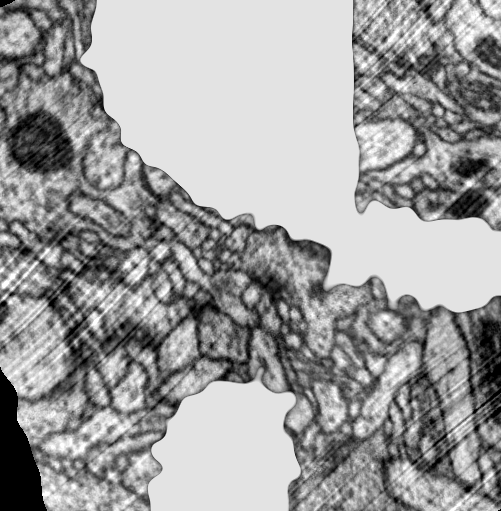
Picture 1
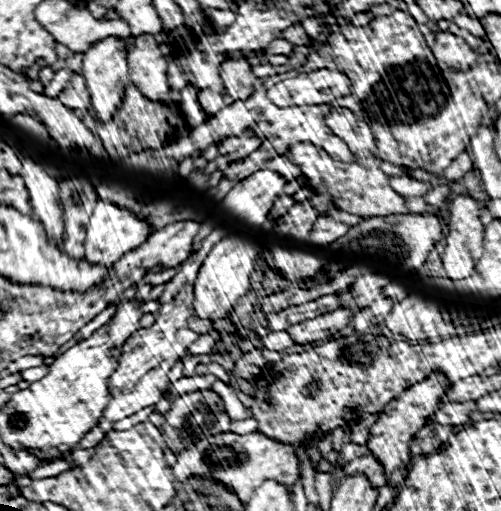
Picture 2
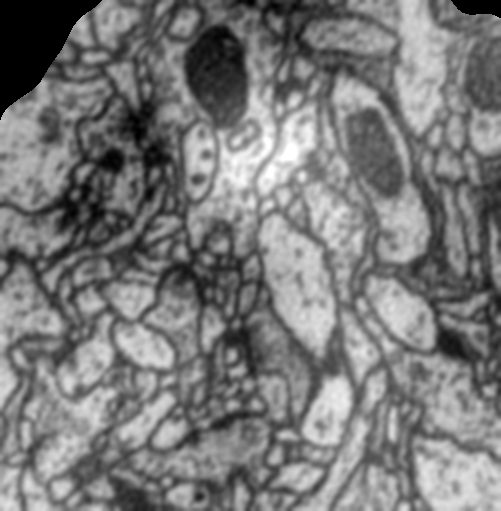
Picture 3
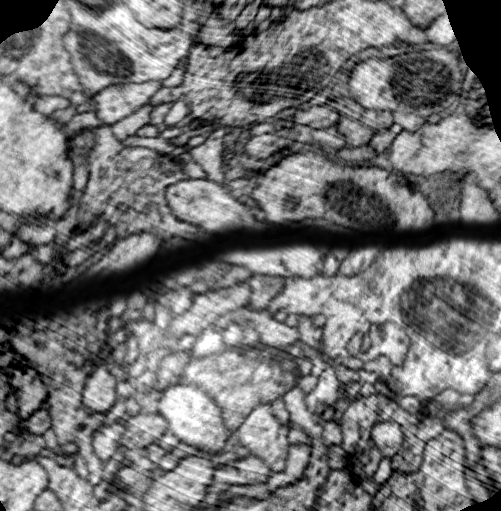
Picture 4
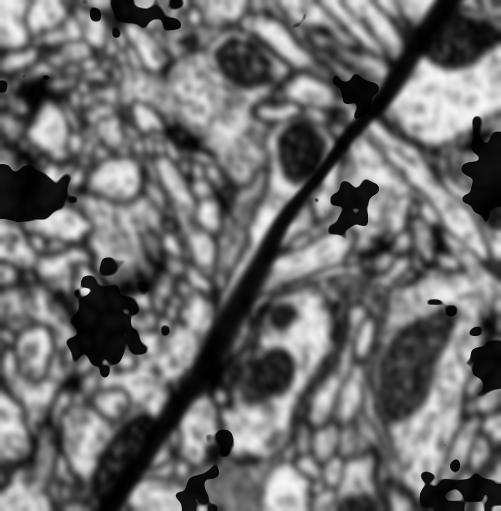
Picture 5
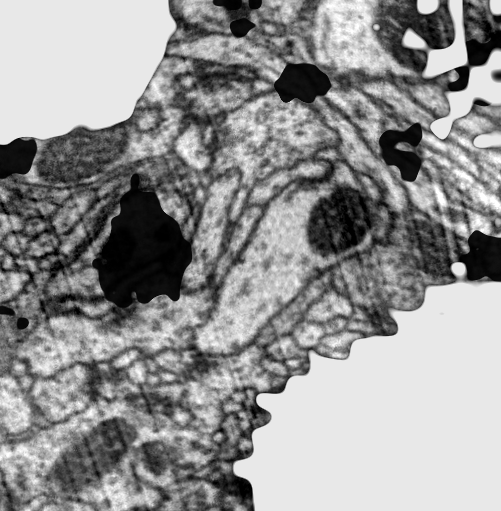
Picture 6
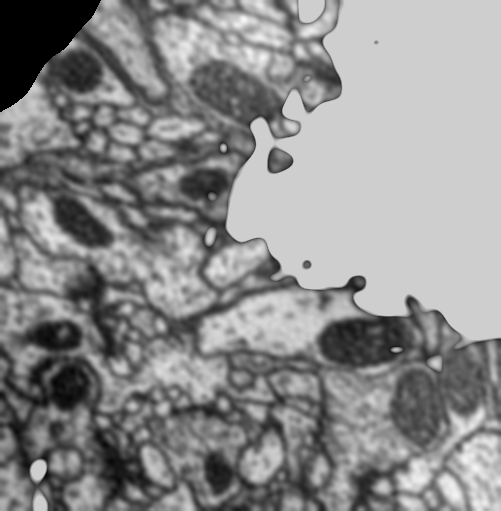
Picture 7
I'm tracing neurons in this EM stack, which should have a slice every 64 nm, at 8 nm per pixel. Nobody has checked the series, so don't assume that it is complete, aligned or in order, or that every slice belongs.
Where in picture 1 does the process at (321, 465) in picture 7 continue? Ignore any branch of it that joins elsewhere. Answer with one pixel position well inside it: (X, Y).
(298, 412)

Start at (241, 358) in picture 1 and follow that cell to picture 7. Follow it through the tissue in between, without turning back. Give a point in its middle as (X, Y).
(200, 445)

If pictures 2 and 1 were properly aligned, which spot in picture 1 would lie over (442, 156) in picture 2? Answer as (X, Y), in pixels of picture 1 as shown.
(72, 85)

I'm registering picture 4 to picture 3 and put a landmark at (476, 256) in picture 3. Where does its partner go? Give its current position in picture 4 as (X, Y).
(259, 127)

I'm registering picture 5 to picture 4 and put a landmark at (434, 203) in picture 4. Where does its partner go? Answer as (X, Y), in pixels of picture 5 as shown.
(226, 473)

